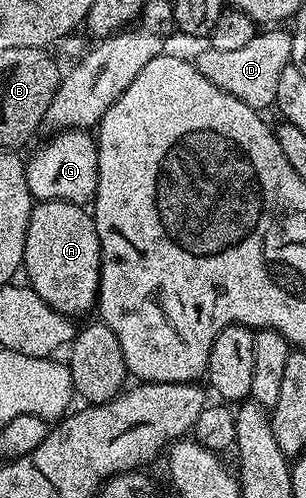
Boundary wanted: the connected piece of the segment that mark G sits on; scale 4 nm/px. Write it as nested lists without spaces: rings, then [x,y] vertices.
[[[62,130],[52,137],[25,162],[25,179],[30,194],[42,202],[88,203],[97,193],[99,176],[94,135],[89,130]]]

